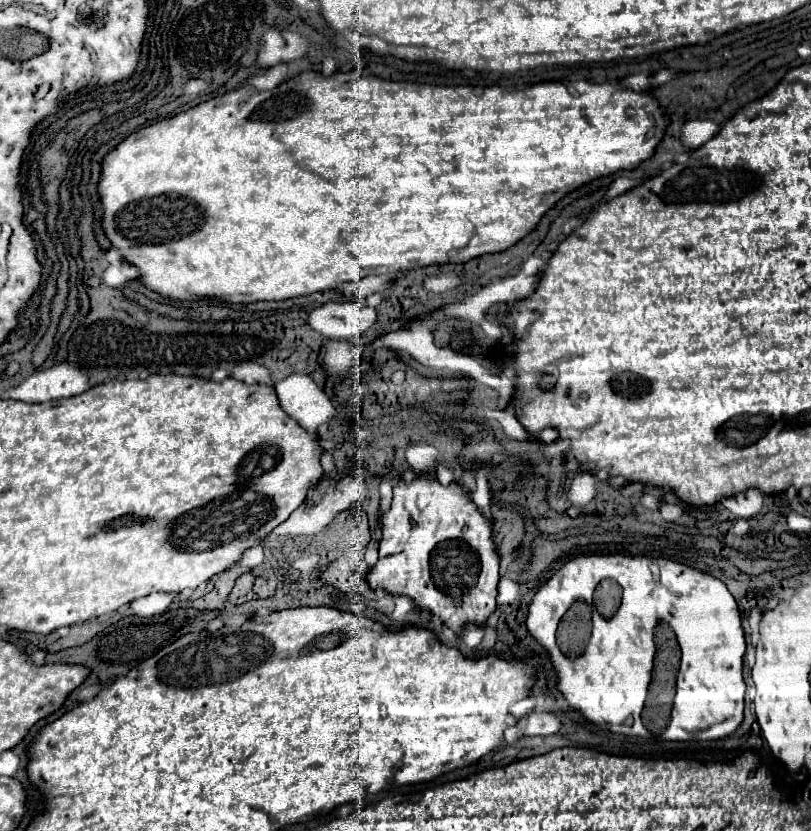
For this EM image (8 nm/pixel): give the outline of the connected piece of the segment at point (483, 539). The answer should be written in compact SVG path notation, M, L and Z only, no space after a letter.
M429 477L413 479L411 483L401 481L393 489L391 509L381 517L381 521L383 539L379 543L379 561L367 571L369 587L373 591L381 589L389 595L411 599L419 609L439 615L439 619L457 635L463 635L465 625L469 623L485 625L485 621L495 613L499 555L495 551L491 523L481 517L469 493L465 493L457 483L443 487L439 481L429 481Z

